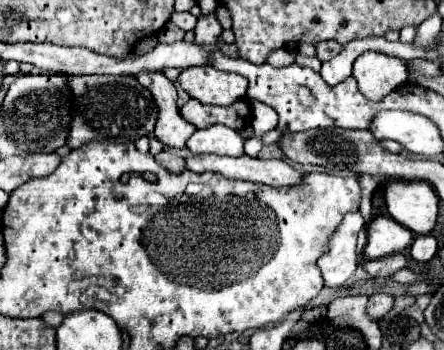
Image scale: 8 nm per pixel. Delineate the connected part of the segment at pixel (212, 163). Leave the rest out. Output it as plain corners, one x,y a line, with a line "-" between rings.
190,154
184,158
186,168
192,172
218,172
234,180
264,182
270,186
294,186
300,182
300,174
284,160
260,160
250,156
230,158
214,154

